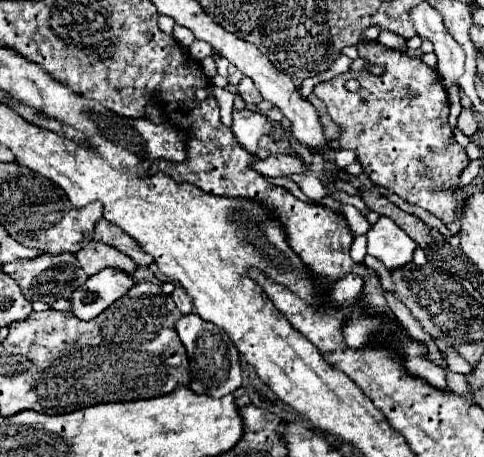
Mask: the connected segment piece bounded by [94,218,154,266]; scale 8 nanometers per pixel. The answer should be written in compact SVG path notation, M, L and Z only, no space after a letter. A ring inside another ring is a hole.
M100 218L100 220L96 222L94 240L118 248L118 250L124 252L126 256L130 256L138 266L148 266L148 264L154 262L154 258L152 258L150 254L146 254L146 252L134 242L134 238L130 238L128 234L124 234L124 230L120 230L118 226L110 224L110 222L104 220L104 218Z

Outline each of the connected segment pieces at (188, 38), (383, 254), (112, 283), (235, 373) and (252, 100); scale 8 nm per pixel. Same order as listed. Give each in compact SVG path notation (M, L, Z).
M174 26L174 32L172 32L172 36L184 46L184 48L188 48L192 42L194 42L194 36L192 36L192 32L188 30L188 28L184 26Z
M380 216L380 220L368 230L368 254L378 258L390 272L406 266L412 260L416 242L396 226L394 220Z
M106 268L90 276L84 286L76 288L70 302L72 312L80 320L92 320L104 312L114 300L124 296L134 286L134 278L116 268Z
M188 314L176 322L176 332L186 348L188 362L190 362L190 384L188 384L190 390L194 390L196 394L212 396L212 398L222 398L242 386L238 350L222 328L202 320L198 314Z
M242 78L240 80L240 84L238 84L238 94L242 96L242 100L246 102L246 104L258 104L258 102L262 102L264 98L262 98L262 94L256 90L256 86L254 86L254 82L250 80L250 78Z

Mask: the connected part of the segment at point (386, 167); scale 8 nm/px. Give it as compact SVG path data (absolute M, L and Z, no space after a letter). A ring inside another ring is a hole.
M360 40L356 44L358 54L362 60L368 64L380 64L386 68L384 76L374 76L368 70L360 72L346 72L340 74L328 82L322 82L314 88L316 96L326 104L330 118L340 126L340 148L350 148L356 152L358 162L362 164L364 172L368 178L378 184L388 188L390 192L398 194L410 204L416 204L434 216L438 216L444 224L450 224L456 220L456 206L458 198L456 192L460 190L458 186L458 176L460 172L468 166L468 156L462 146L452 142L452 128L448 124L448 96L444 92L444 86L438 80L438 72L430 66L426 66L420 58L406 56L398 50L392 50L380 42L372 40ZM346 80L362 80L362 88L358 92L348 92L344 88ZM408 90L414 90L418 96L412 98Z

